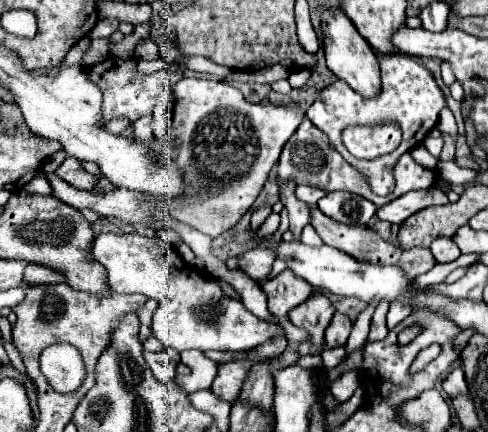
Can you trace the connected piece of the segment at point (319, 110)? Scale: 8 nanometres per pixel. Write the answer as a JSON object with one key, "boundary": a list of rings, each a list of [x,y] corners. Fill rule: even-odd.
{"boundary":[[[400,53],[400,57],[378,57],[378,63],[380,63],[380,71],[382,71],[382,89],[380,89],[378,97],[366,99],[360,93],[356,93],[350,85],[336,79],[332,85],[328,85],[320,91],[316,101],[308,107],[306,117],[322,133],[328,135],[332,147],[348,163],[352,163],[354,167],[364,171],[364,175],[368,179],[372,179],[368,183],[372,185],[372,191],[376,195],[388,195],[394,189],[394,179],[392,179],[390,167],[394,165],[394,161],[398,161],[402,154],[414,149],[416,145],[424,143],[428,133],[438,123],[438,115],[440,115],[442,107],[446,105],[446,101],[444,101],[444,95],[442,95],[440,87],[434,81],[432,73],[426,67],[422,67],[418,61],[414,61],[414,57]],[[380,121],[398,121],[400,127],[402,127],[404,141],[393,152],[379,156],[374,160],[362,161],[362,159],[352,157],[346,151],[346,147],[342,145],[342,139],[340,139],[342,129],[348,127],[348,125],[378,125]]]}

